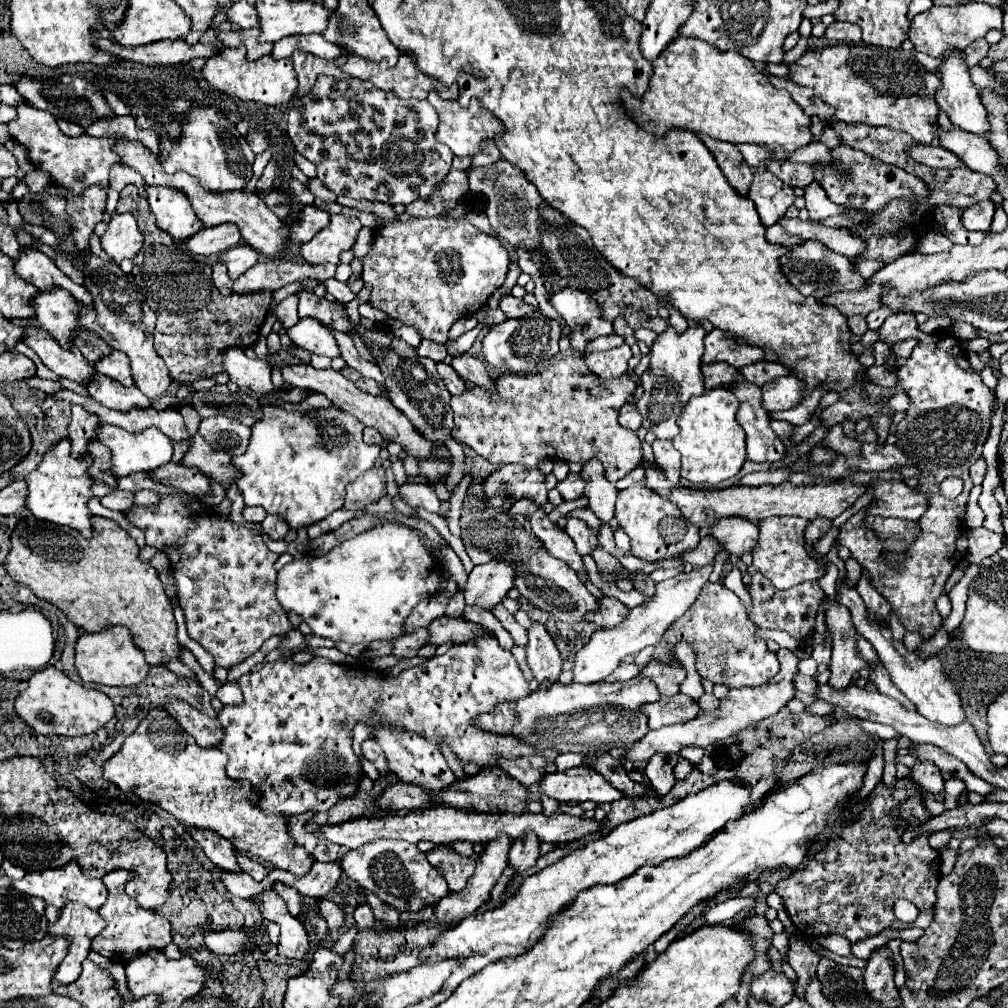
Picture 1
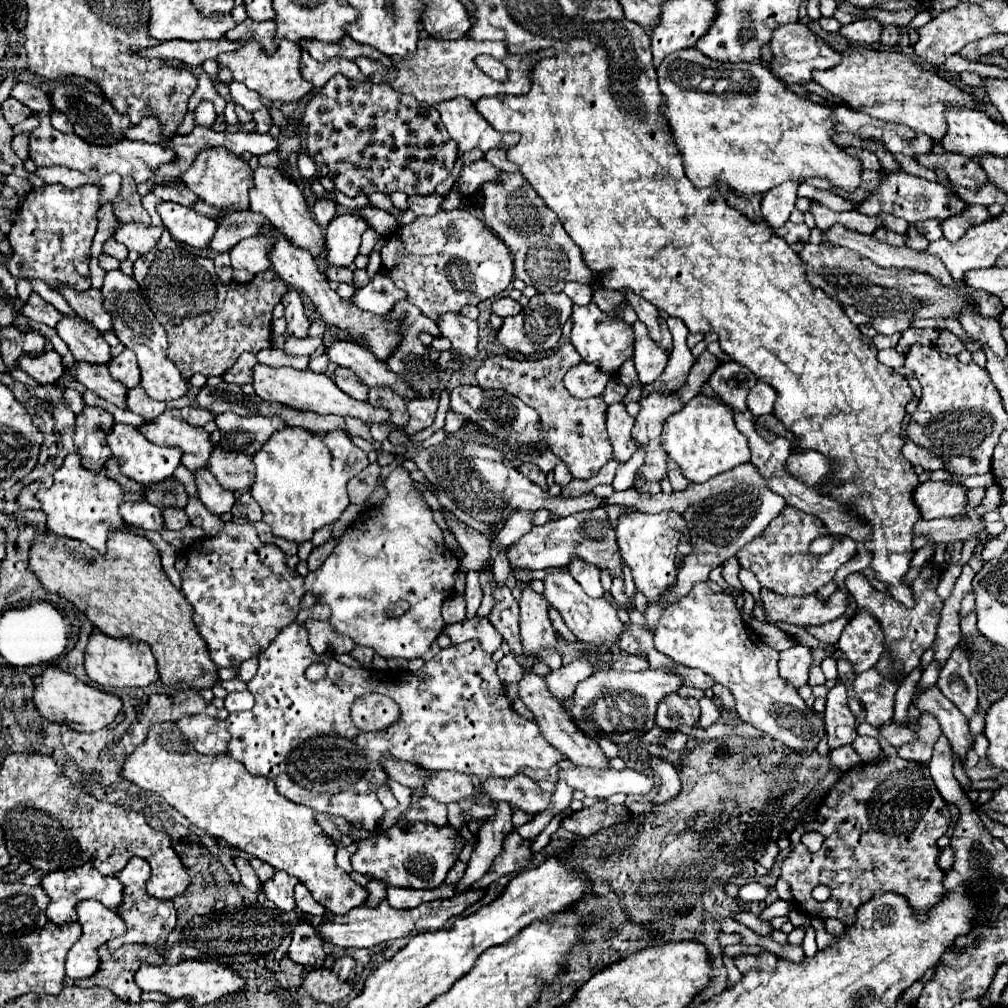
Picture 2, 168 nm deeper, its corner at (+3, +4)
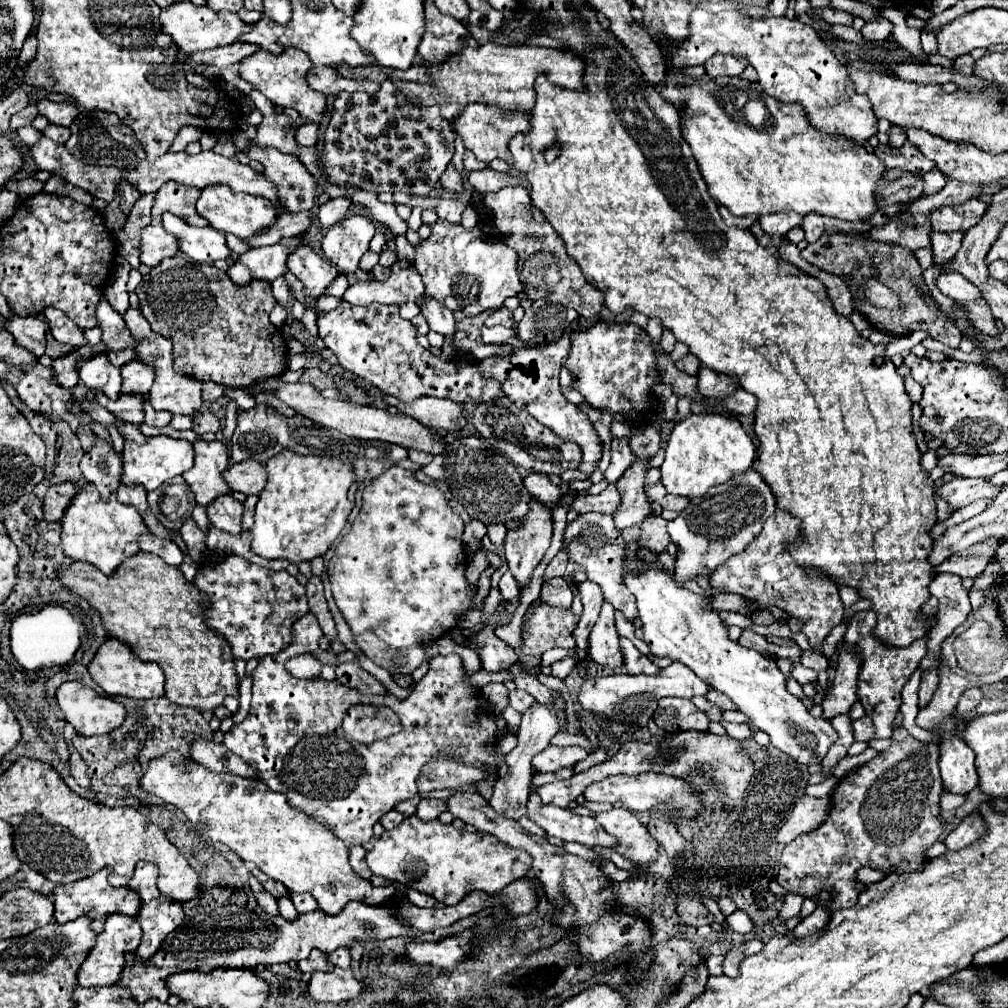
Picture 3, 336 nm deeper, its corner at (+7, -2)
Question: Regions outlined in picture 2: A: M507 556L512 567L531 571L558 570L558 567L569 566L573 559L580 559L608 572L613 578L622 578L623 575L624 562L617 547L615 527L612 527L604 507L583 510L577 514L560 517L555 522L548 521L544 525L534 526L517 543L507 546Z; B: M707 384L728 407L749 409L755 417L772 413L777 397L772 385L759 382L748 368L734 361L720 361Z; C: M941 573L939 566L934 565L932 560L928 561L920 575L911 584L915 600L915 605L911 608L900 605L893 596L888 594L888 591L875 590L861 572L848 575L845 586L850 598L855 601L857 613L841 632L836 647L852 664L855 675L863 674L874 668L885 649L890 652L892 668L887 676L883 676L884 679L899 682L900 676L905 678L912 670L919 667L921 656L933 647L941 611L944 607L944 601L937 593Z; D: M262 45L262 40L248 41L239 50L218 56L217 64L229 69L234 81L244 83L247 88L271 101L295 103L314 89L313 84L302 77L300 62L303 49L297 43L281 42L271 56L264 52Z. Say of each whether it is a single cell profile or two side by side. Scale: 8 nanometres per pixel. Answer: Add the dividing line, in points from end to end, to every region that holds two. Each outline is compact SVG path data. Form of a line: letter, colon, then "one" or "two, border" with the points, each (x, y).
A: one
B: two, border (758, 382), (747, 393), (745, 400), (747, 408)
C: two, border (857, 612), (865, 610), (875, 618), (883, 634), (882, 644), (885, 648)
D: one

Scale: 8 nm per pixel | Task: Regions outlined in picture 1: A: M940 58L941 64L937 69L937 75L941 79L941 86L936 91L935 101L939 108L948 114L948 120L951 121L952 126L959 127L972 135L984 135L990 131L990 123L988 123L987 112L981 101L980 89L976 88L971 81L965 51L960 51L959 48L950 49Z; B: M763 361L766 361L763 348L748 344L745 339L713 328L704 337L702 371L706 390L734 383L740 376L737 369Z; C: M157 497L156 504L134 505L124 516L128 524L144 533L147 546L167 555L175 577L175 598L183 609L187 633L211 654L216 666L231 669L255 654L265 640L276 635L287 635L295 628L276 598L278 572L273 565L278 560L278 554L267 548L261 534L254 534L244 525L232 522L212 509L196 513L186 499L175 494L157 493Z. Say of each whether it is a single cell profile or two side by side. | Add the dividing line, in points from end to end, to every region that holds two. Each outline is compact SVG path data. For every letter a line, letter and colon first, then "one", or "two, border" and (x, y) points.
A: one
B: two, border (702, 364), (722, 361), (730, 363), (737, 368)
C: one

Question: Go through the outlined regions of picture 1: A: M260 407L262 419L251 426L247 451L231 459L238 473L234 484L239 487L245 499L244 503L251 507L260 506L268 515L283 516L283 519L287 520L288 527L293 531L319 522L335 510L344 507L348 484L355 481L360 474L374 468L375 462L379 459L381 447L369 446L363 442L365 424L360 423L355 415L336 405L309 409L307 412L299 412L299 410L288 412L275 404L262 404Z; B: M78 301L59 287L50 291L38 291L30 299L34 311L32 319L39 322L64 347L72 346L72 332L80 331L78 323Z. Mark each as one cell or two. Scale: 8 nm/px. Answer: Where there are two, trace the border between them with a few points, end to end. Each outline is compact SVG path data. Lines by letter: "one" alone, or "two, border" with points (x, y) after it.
A: one
B: one

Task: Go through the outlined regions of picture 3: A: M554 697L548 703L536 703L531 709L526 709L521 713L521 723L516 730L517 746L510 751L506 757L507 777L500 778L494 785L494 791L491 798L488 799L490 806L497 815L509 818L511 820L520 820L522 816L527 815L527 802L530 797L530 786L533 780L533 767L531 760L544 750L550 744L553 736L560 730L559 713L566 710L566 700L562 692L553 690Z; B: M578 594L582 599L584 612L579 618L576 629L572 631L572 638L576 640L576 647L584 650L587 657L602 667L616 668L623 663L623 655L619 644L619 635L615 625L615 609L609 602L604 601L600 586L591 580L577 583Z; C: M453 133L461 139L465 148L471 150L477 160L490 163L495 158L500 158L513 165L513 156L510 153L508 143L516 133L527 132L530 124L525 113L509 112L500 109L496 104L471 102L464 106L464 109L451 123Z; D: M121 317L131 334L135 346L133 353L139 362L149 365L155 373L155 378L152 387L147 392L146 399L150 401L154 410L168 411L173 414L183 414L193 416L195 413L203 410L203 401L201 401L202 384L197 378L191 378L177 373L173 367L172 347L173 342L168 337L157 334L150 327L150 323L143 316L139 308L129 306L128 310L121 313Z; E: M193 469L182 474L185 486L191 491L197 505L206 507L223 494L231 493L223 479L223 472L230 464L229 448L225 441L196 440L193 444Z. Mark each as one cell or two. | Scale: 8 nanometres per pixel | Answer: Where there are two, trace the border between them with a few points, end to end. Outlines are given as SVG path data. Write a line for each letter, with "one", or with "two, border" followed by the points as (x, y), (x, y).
A: one
B: two, border (604, 601), (587, 637), (586, 651)
C: one
D: one
E: one

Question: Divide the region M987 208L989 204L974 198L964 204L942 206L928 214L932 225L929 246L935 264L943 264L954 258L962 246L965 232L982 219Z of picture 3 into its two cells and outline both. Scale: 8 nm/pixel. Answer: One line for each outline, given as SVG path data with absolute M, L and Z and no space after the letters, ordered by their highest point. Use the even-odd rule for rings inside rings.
M979 198L968 200L964 204L942 206L928 214L932 231L941 233L965 233L975 226L987 212L989 204Z
M932 231L930 233L931 244L929 246L933 252L933 262L935 264L943 264L943 262L952 260L958 250L960 250L964 237L965 233Z

